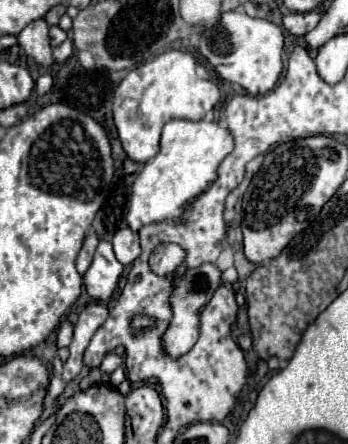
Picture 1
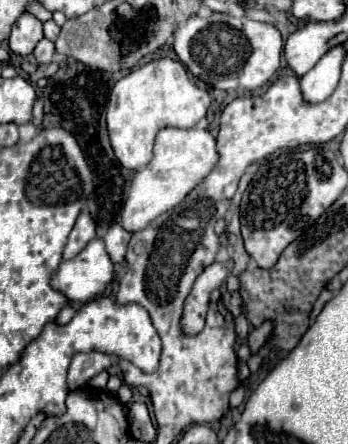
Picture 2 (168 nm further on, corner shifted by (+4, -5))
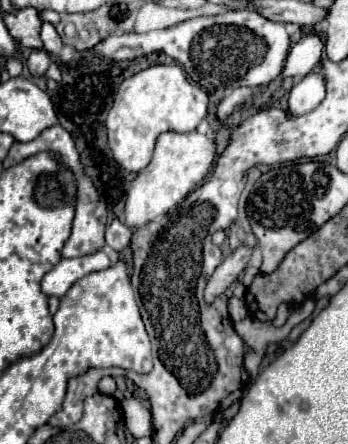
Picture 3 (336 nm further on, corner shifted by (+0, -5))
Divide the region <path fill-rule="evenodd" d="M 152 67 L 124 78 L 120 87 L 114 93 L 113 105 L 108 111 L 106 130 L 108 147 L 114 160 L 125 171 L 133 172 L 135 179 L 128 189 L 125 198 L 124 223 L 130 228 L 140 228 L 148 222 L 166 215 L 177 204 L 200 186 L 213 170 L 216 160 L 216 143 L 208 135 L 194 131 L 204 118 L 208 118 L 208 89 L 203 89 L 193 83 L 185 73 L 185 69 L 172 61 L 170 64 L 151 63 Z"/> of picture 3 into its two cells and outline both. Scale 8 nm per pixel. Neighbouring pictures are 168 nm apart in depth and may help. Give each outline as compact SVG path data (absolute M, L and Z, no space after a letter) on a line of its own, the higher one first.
M172 61L170 64L151 63L152 67L124 78L114 93L113 105L108 111L106 130L108 147L114 160L125 171L138 172L150 164L158 137L167 131L188 133L208 118L208 89L193 83L185 69Z
M198 131L162 133L155 143L150 164L138 172L125 198L124 223L130 228L140 228L148 222L166 215L177 204L200 186L213 170L216 160L216 143Z

